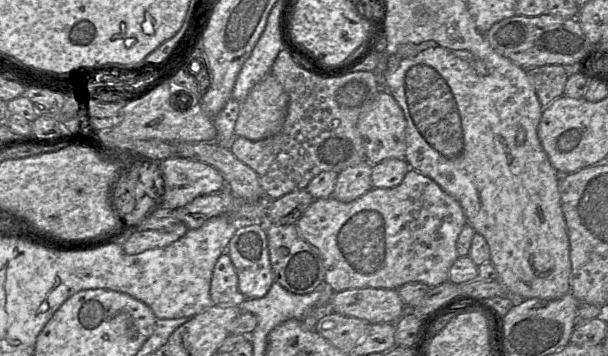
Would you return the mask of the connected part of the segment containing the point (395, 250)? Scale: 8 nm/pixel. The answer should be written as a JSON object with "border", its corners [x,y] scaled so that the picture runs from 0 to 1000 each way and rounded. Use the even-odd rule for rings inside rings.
{"border":[[[673,472],[673,480],[661,511],[646,528],[612,525],[604,542],[577,567],[561,567],[549,553],[520,559],[490,615],[485,632],[492,660],[525,705],[525,719],[535,756],[533,801],[548,820],[559,820],[572,812],[602,806],[653,815],[656,806],[669,795],[696,795],[709,809],[738,789],[738,761],[742,747],[755,722],[750,702],[752,671],[766,626],[766,607],[760,581],[743,551],[734,542],[709,500]]]}

